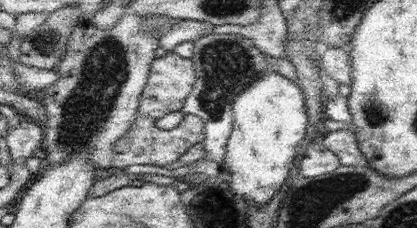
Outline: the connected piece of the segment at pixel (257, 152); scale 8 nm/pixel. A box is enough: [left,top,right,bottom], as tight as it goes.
[221,71,309,207]

